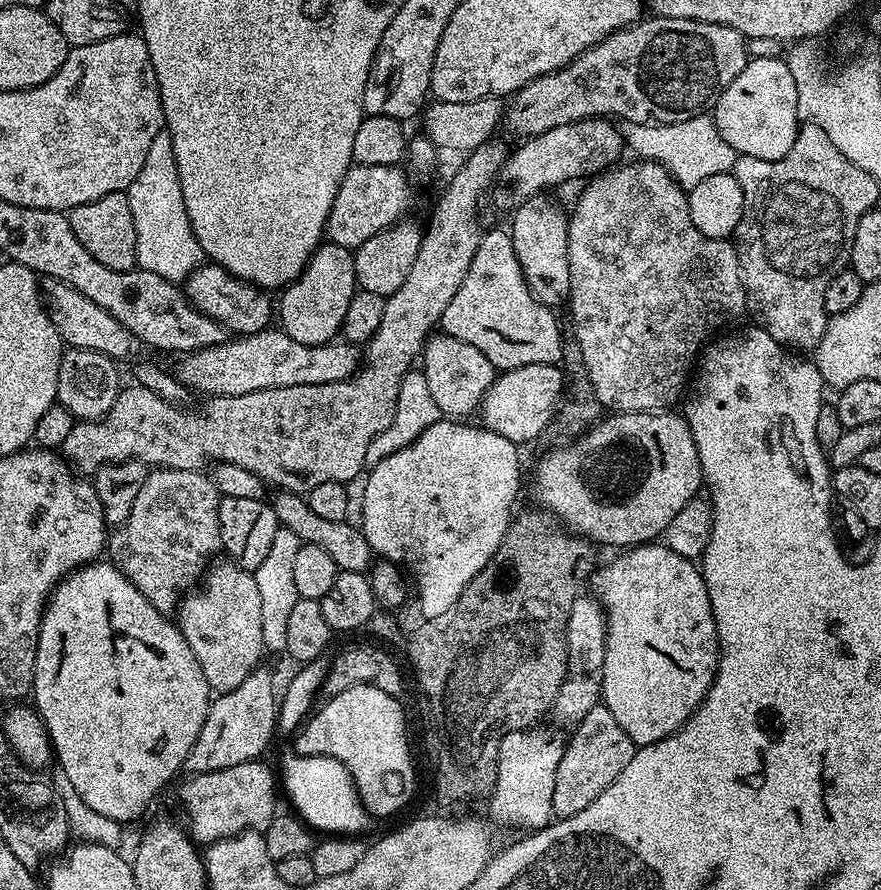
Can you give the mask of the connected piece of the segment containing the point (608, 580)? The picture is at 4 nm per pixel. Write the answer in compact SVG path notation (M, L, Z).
M662 542L638 544L617 556L620 557L610 561L605 568L603 565L594 576L594 581L596 580L594 596L595 599L599 600L601 608L604 609L604 618L608 622L606 658L598 673L600 695L602 702L610 710L610 714L614 714L618 726L622 726L622 730L626 730L626 734L636 745L653 744L679 730L692 717L697 706L704 701L704 695L710 690L712 679L716 676L716 667L720 661L720 643L718 642L716 623L710 606L710 594L706 590L704 574L693 561L682 558L682 554L674 554L674 550L670 550Z

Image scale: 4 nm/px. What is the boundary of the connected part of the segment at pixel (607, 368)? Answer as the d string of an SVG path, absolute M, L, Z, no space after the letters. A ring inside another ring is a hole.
M640 158L637 161L637 164L621 163L597 175L600 176L597 180L590 181L585 186L584 193L577 198L576 209L571 209L568 222L568 261L572 283L570 305L572 304L572 320L576 323L574 335L576 341L582 346L582 358L590 382L594 386L594 394L598 394L601 404L613 413L662 412L671 409L672 403L680 395L680 399L685 395L690 373L706 341L713 335L711 332L715 328L722 327L723 324L730 323L731 320L738 319L740 315L745 315L748 306L748 295L744 289L744 275L740 272L740 254L737 245L728 238L722 240L706 238L706 234L702 234L702 230L698 230L698 226L694 226L690 218L685 189L673 179L668 169L651 158Z

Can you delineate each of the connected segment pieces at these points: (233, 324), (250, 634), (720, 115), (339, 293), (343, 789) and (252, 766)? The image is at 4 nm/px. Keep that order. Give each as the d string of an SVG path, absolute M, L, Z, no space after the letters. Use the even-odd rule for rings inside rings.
M211 262L201 263L193 269L183 281L182 291L203 316L209 316L213 322L220 325L225 333L236 336L249 336L262 332L274 320L274 300L267 291L261 290L246 280L237 280L231 272L227 272L221 264Z
M231 562L213 563L209 567L202 583L195 589L196 593L185 595L178 605L178 623L180 633L190 642L190 650L194 650L194 658L198 658L198 666L202 666L202 674L206 674L206 682L213 693L232 692L258 667L261 667L266 651L262 640L262 603L261 595L253 573Z
M775 56L749 59L714 105L714 119L720 137L737 153L756 156L760 160L781 160L792 149L799 116L794 74L790 74L783 59Z
M331 242L325 243L312 253L303 272L279 293L279 327L290 338L294 338L294 342L333 343L340 336L342 318L346 318L346 306L350 306L350 298L357 291L356 261L353 253Z
M289 750L280 760L280 768L284 771L284 780L282 776L282 788L288 791L288 796L292 799L295 811L301 820L313 829L321 828L324 834L360 834L364 832L371 824L374 824L373 817L368 815L364 809L364 803L360 800L360 795L356 792L356 787L352 781L352 775L346 770L342 762L338 762L329 756L301 756L295 750Z
M257 758L250 762L238 762L238 766L226 766L213 772L198 772L189 775L189 780L181 779L180 784L180 808L184 811L183 823L186 831L197 845L207 846L216 840L225 840L231 836L237 836L243 832L263 830L277 815L276 788L278 792L278 780L272 777L270 769L264 765L263 759Z

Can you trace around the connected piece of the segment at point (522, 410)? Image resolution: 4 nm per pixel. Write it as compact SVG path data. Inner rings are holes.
M531 364L530 366L518 366L501 371L496 377L496 381L490 386L490 390L484 395L478 409L478 416L481 416L483 427L492 432L502 434L510 442L518 446L524 446L527 440L536 440L543 434L552 423L560 401L566 391L566 376L555 364Z

